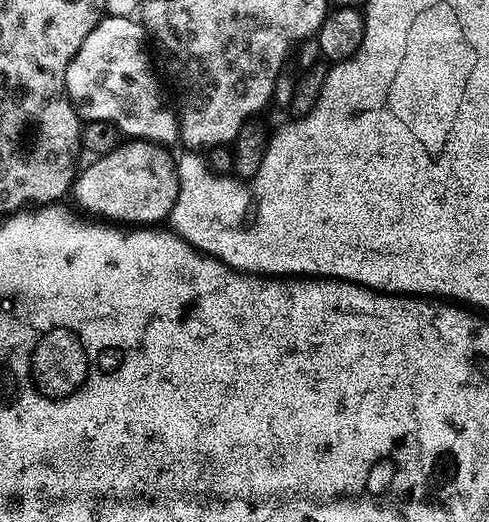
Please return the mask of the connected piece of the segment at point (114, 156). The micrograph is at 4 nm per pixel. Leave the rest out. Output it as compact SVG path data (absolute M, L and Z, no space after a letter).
M125 140L114 151L89 160L89 165L85 169L83 166L77 172L70 190L71 196L76 196L77 203L86 212L96 216L93 218L103 219L108 223L119 223L124 227L152 227L157 223L167 222L178 199L177 158L171 157L168 151L165 146L157 145L155 141Z

